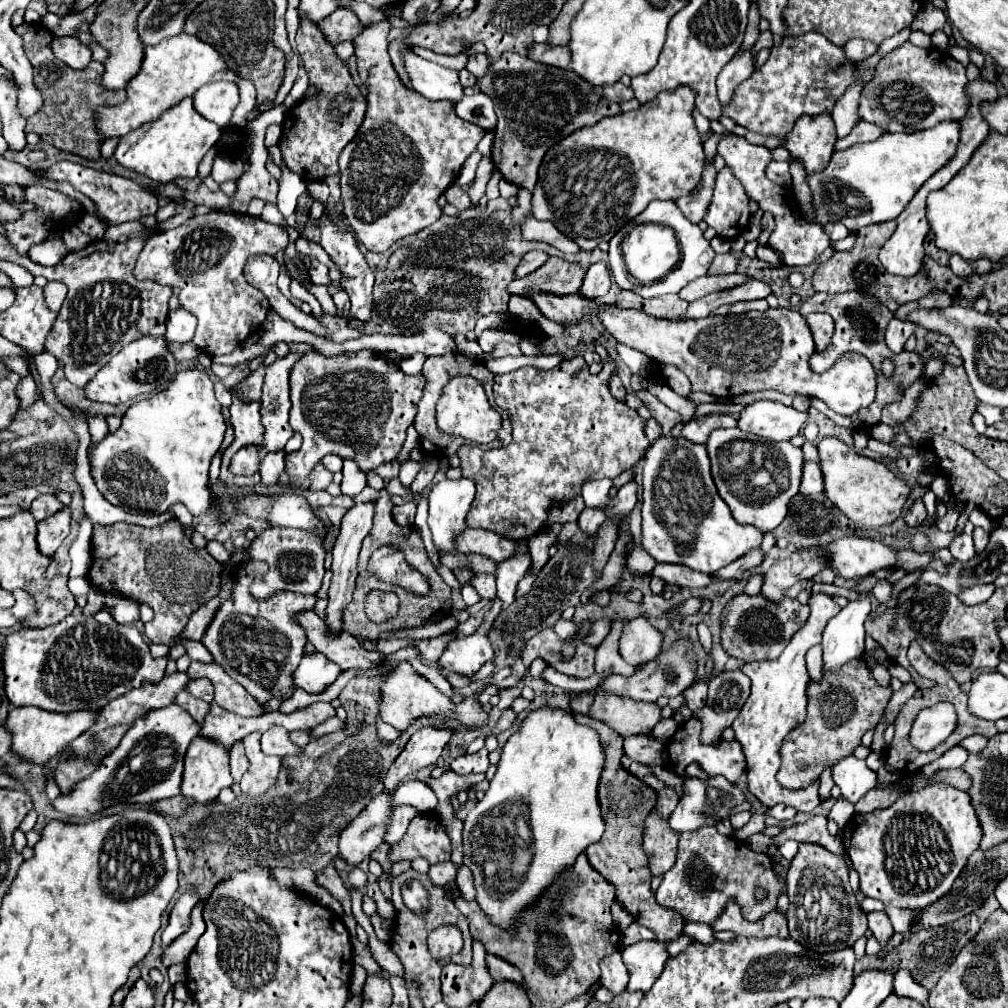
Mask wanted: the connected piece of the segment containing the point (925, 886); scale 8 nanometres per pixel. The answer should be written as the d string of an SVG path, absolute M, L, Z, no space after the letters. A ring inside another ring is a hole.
M932 783L926 789L914 793L900 795L890 807L876 809L864 815L854 815L844 829L844 849L854 863L854 869L860 875L860 889L872 899L882 901L886 907L908 909L908 907L928 907L944 897L954 881L958 879L960 871L964 869L968 857L980 849L982 827L972 805L972 797L966 791L960 791L952 785ZM940 829L946 843L940 843Z

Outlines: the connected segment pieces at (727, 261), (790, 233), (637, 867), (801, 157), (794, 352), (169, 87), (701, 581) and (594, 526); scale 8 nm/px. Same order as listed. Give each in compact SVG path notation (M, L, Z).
M724 253L724 255L716 255L708 273L734 273L738 269L738 259L732 253Z
M722 137L718 143L718 153L724 157L726 165L734 171L734 175L742 181L746 193L750 199L754 199L764 211L770 211L776 219L776 229L768 239L768 245L782 251L784 263L792 265L792 267L804 267L814 263L822 251L830 245L828 235L824 233L824 229L816 223L808 223L804 221L800 209L794 205L792 195L786 193L786 187L780 187L776 183L772 183L766 177L766 167L772 161L772 153L770 149L762 147L762 145L752 145L746 139L738 139L738 137Z
M576 715L576 717L584 725L590 725L592 729L596 729L602 737L602 743L606 745L606 763L598 785L598 799L600 799L606 831L598 843L592 843L590 849L586 849L588 861L606 881L610 881L616 887L616 901L622 903L638 923L652 929L659 941L675 940L684 929L684 923L682 919L678 919L680 915L678 911L666 909L656 901L654 891L650 889L652 875L648 867L648 857L642 849L644 821L646 821L646 815L650 815L652 809L656 807L658 795L642 779L634 777L630 771L622 767L620 759L624 757L624 739L620 733L616 733L604 721L592 719L588 715Z
M826 111L818 117L806 117L802 115L794 129L788 133L786 149L790 155L798 161L804 163L806 171L822 171L830 155L834 153L834 143L836 143L836 125L832 115Z
M534 293L528 297L530 301L536 303L540 313L546 319L552 319L556 323L566 323L566 325L578 325L580 321L590 321L592 317L600 319L600 323L624 345L634 347L646 355L650 355L654 361L662 365L674 365L678 367L692 383L694 391L704 391L708 395L712 393L748 393L748 391L764 391L764 389L774 389L786 395L814 395L826 405L840 413L840 415L852 415L864 407L868 407L874 401L876 395L876 371L870 365L870 361L862 355L842 355L838 363L822 373L816 375L808 361L814 353L814 341L810 335L810 329L806 325L806 319L798 315L794 309L766 309L766 311L750 311L750 313L740 313L740 315L710 315L704 319L686 319L686 321L668 321L668 319L658 319L650 317L646 313L640 313L636 309L618 309L612 303L600 303L600 301L590 301L584 299L582 295L556 295L556 293Z
M180 33L178 37L170 37L162 41L158 47L150 47L144 51L144 61L140 73L126 87L126 101L116 107L98 109L96 127L106 137L122 137L144 123L158 119L166 109L178 105L184 97L192 97L202 85L212 81L235 81L239 88L240 101L233 112L230 126L244 129L248 123L247 115L256 104L256 89L250 80L242 79L226 65L222 55L208 43L200 41L196 35Z
M656 563L652 575L664 579L668 585L680 585L680 587L704 587L710 585L710 575L698 573L692 569L686 569L686 565L664 565Z
M585 508L578 518L578 525L582 531L592 535L604 521L605 514L602 510Z

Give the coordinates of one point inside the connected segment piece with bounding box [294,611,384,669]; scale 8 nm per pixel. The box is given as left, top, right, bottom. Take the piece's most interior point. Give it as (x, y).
(342, 648)

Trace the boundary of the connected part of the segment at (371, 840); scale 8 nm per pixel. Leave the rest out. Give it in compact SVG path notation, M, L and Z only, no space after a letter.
M380 793L374 797L340 833L340 857L344 857L346 863L358 865L362 859L368 859L378 845L382 845L392 821L392 797L392 793Z

